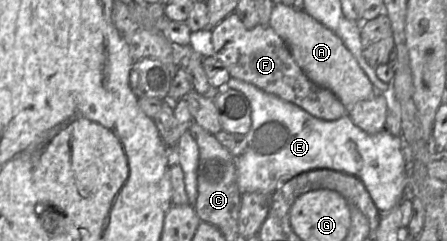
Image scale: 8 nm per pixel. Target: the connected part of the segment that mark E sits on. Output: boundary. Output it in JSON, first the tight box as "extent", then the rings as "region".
{"extent":[226,77,407,213],"region":[[[230,77],[226,86],[243,93],[251,107],[251,128],[245,135],[247,147],[241,156],[235,158],[237,185],[241,194],[259,192],[271,195],[280,185],[296,175],[316,169],[330,169],[360,179],[381,213],[389,212],[407,196],[407,149],[401,137],[392,135],[386,129],[374,135],[367,134],[352,122],[348,114],[334,121],[318,119],[299,106],[236,78]]]}

